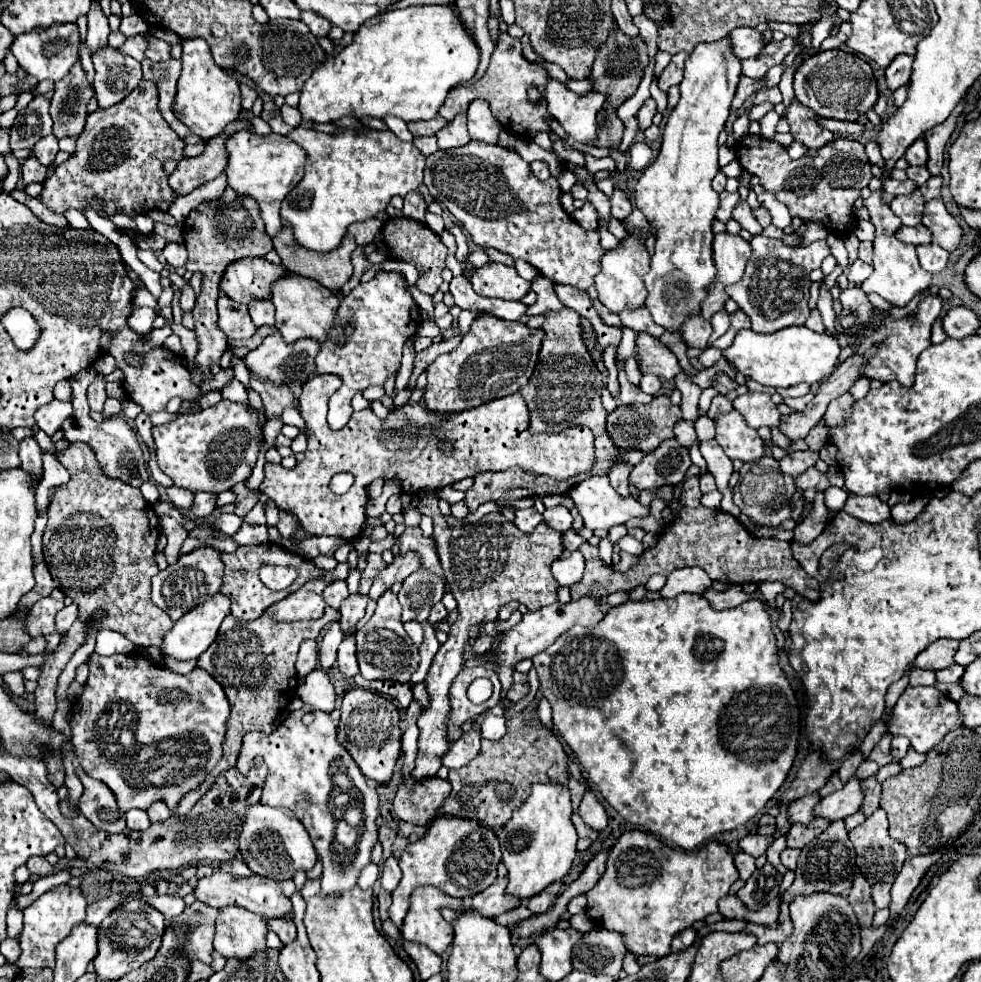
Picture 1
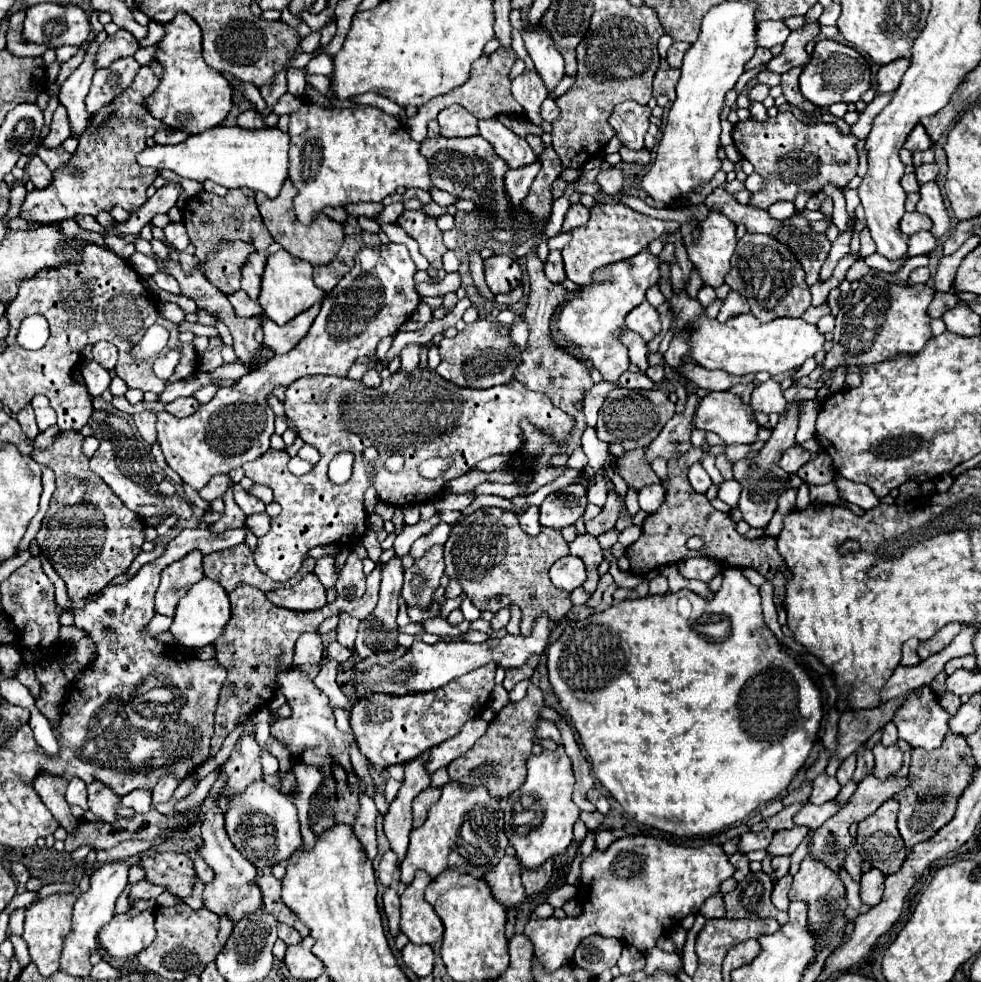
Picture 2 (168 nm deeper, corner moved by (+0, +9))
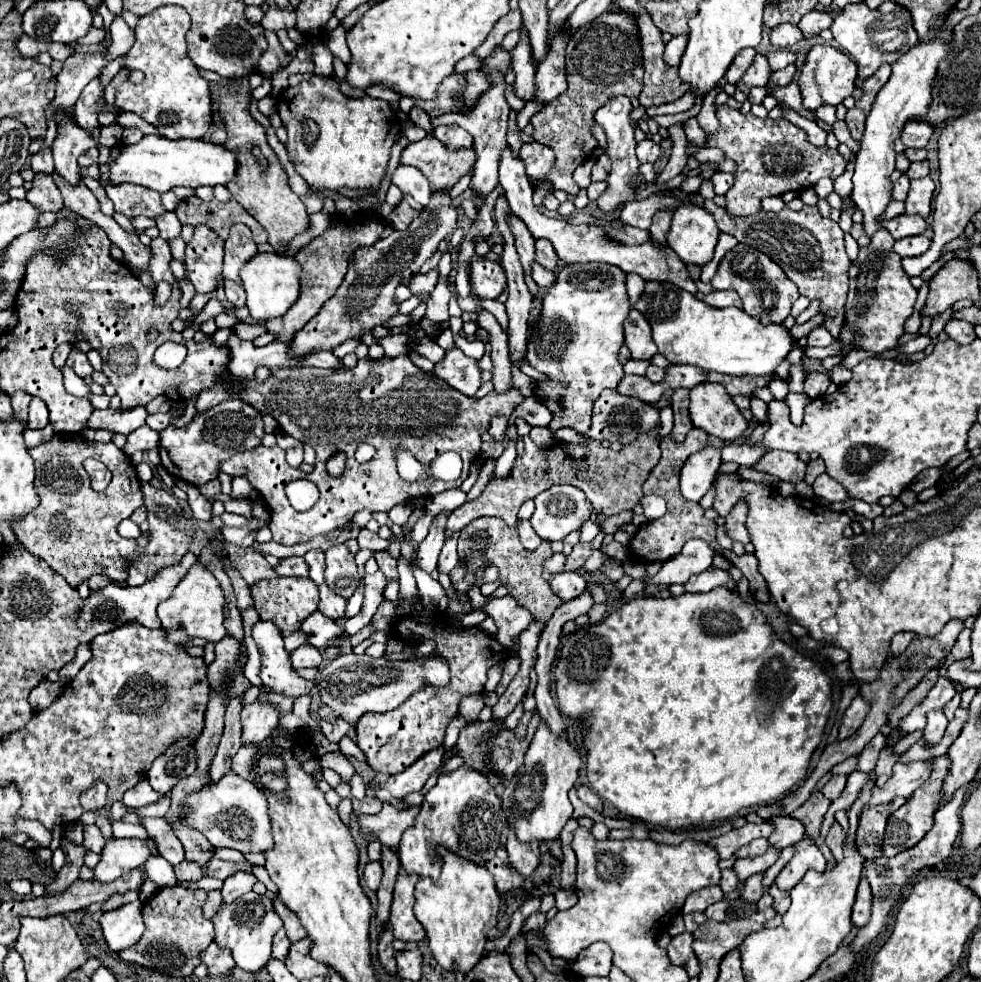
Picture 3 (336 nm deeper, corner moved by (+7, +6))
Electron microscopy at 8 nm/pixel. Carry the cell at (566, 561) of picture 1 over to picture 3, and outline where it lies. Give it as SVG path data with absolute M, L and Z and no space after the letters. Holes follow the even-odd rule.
M564 571L564 573L546 573L544 577L546 577L546 581L550 583L552 591L554 591L560 599L564 599L564 601L576 599L576 597L582 595L584 589L586 589L584 577L580 577L580 575L576 575L576 573L566 573L566 571Z

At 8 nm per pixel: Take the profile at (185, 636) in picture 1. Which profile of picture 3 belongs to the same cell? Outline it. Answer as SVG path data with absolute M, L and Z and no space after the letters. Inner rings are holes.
M194 563L190 571L180 579L172 595L158 605L158 617L166 631L182 629L192 639L198 637L198 639L212 641L212 643L220 641L226 635L224 631L224 593L220 591L216 577L210 571L206 571L200 563Z

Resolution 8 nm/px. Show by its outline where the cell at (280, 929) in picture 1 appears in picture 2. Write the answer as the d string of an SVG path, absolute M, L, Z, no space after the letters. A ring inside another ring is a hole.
M279 924L279 926L277 926L277 934L279 934L279 938L281 938L287 946L293 946L293 944L299 944L299 942L301 942L299 932L295 932L293 928L289 928L287 924Z

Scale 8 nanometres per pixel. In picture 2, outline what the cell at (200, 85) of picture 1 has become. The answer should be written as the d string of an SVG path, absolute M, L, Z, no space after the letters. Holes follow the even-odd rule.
M179 12L171 22L163 24L165 36L157 44L157 52L153 56L155 62L161 64L163 76L155 92L143 100L143 106L151 112L153 118L165 122L173 130L181 130L187 134L197 134L209 128L215 128L229 114L231 102L231 84L229 80L205 64L201 56L201 28L199 24L185 12Z

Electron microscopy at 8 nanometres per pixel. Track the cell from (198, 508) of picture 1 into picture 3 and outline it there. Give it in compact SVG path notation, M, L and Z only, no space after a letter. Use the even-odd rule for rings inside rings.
M214 479L214 481L208 481L208 483L204 483L204 485L200 485L200 489L198 489L208 501L212 501L218 493L220 493L220 481L218 479Z

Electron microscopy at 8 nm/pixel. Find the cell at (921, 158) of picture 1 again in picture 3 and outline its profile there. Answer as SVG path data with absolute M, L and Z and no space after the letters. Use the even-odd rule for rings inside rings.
M908 121L900 133L900 139L902 139L904 147L920 149L920 147L926 147L926 143L932 137L932 131L934 131L934 127L926 121Z

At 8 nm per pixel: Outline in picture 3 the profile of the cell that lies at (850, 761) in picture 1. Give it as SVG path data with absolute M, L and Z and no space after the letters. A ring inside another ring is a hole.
M834 775L834 777L824 785L822 793L824 793L824 795L828 795L828 799L830 799L830 801L834 801L834 799L842 793L844 785L846 785L846 775Z

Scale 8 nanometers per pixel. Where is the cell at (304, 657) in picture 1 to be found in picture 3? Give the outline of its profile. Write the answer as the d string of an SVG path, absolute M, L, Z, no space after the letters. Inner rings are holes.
M300 645L298 649L294 649L290 653L290 659L292 659L292 665L294 669L300 669L300 667L318 667L322 663L322 653L312 647L312 645Z

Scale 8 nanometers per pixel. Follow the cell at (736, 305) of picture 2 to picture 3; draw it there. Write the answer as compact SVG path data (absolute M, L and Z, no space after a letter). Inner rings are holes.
M726 289L726 291L712 291L710 295L704 297L704 303L708 303L710 307L716 307L716 309L724 309L724 307L742 307L740 303L740 297L736 295L736 291L732 289Z

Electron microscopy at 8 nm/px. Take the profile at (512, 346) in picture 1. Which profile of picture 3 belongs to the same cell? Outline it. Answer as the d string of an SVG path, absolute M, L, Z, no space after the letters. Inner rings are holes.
M458 347L446 351L444 359L434 365L434 375L470 397L474 397L482 385L482 371L478 361L464 355Z

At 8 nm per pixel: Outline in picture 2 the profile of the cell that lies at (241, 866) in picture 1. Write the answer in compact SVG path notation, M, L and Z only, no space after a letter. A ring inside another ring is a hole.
M227 774L217 778L217 782L211 786L201 806L205 810L205 816L201 822L201 836L205 840L205 846L199 852L205 858L205 862L215 870L215 880L205 886L203 904L217 916L229 916L233 922L237 922L239 918L247 916L247 912L255 912L255 908L259 908L261 890L255 884L257 868L235 850L235 846L225 834L225 828L223 828L223 788L225 786L227 786Z

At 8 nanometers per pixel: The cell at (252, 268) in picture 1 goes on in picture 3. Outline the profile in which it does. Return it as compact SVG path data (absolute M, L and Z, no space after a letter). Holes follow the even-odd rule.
M198 225L192 241L186 245L186 277L198 293L214 293L218 289L218 275L222 273L224 239L210 227Z

